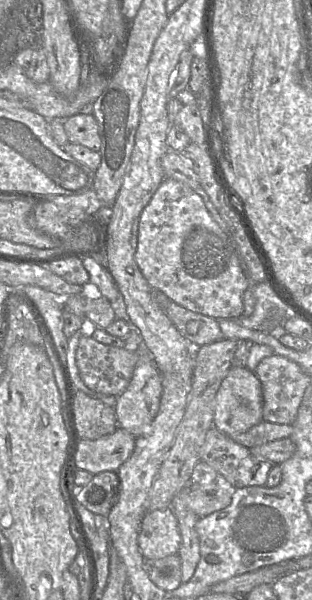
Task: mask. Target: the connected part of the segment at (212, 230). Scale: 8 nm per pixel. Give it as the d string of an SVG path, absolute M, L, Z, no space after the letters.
M170 178L161 182L141 212L134 258L149 286L164 293L176 304L214 319L241 317L249 280L228 236L213 219L201 196L188 185Z

